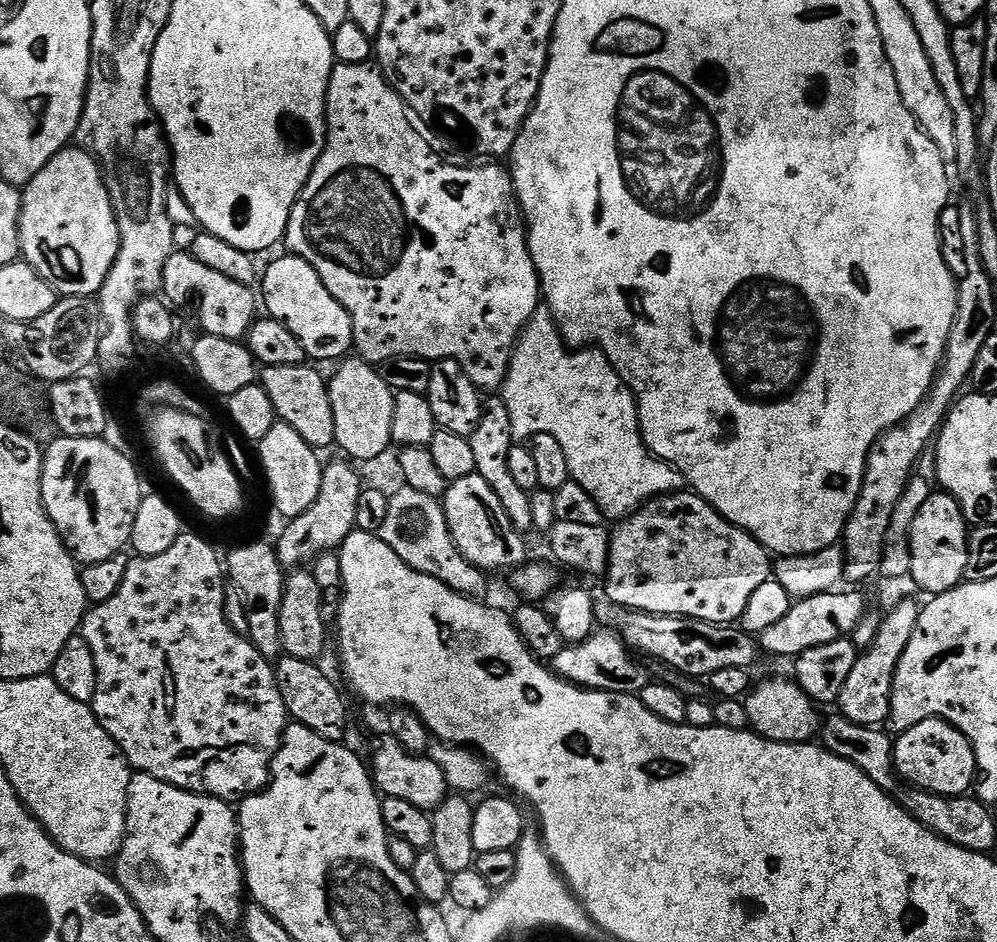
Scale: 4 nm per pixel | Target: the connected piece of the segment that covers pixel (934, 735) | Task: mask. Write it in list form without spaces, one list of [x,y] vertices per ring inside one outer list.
[[[945,720],[918,722],[918,726],[899,733],[894,740],[894,751],[897,773],[909,785],[924,788],[939,796],[965,795],[978,776],[971,742]]]

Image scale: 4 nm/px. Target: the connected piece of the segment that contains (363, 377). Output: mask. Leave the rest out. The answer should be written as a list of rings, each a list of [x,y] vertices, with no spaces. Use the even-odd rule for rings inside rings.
[[[348,358],[328,380],[328,397],[334,410],[336,444],[353,461],[376,460],[393,447],[392,423],[396,397],[373,365],[359,358]]]

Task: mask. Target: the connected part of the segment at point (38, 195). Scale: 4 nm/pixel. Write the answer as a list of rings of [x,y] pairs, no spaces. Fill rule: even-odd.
[[[79,146],[65,148],[26,185],[22,195],[20,250],[23,263],[29,264],[61,297],[95,297],[102,282],[106,282],[106,274],[110,274],[110,266],[114,266],[114,258],[118,258],[120,245],[118,222],[110,194],[95,158]]]

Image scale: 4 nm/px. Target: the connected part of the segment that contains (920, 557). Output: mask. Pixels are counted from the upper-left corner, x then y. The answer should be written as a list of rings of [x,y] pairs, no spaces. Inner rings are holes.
[[[934,492],[919,508],[909,532],[910,580],[927,595],[940,595],[963,581],[968,549],[968,523],[960,504],[945,492]]]

